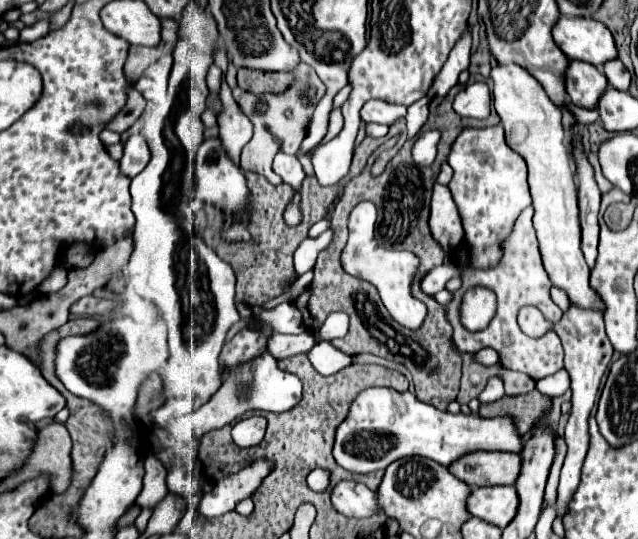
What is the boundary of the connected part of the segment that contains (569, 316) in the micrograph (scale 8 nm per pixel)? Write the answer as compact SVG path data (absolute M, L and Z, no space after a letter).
M569 304L569 310L563 312L561 320L553 326L553 330L557 332L557 336L563 342L565 348L565 370L569 372L571 378L571 390L573 390L573 398L571 398L571 414L569 414L569 422L565 428L565 442L567 442L567 456L565 456L565 464L561 468L561 480L559 480L559 496L557 496L557 514L563 516L565 508L567 508L567 500L571 500L571 492L575 492L575 488L579 486L579 476L581 476L581 466L587 454L587 444L589 444L589 432L587 432L587 418L591 408L595 406L595 398L599 392L599 384L601 378L611 362L613 356L613 346L607 340L605 334L605 324L603 324L603 316L599 310L585 310L579 308L577 304Z

